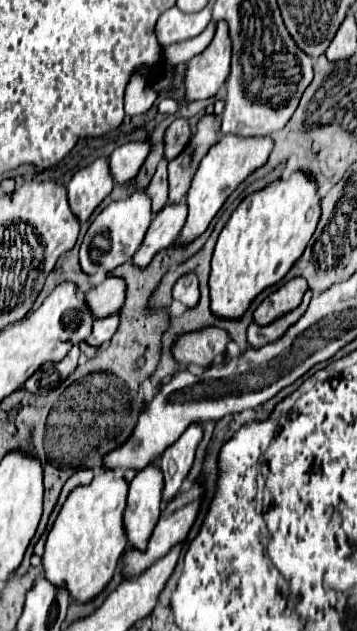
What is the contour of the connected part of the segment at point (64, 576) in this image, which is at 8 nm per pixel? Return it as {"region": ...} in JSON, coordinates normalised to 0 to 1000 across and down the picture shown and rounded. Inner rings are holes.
{"region":[[[317,745],[277,748],[249,770],[221,770],[193,783],[193,789],[176,799],[143,843],[132,846],[126,875],[115,881],[120,913],[148,929],[182,932],[193,938],[199,951],[216,951],[227,957],[255,954],[311,922],[311,916],[322,910],[322,900],[328,900],[328,891],[333,891],[333,884],[345,881],[345,875],[356,868],[350,840],[345,840],[345,808],[356,802],[356,777],[361,777],[356,764],[345,758],[328,758],[317,751]]]}

